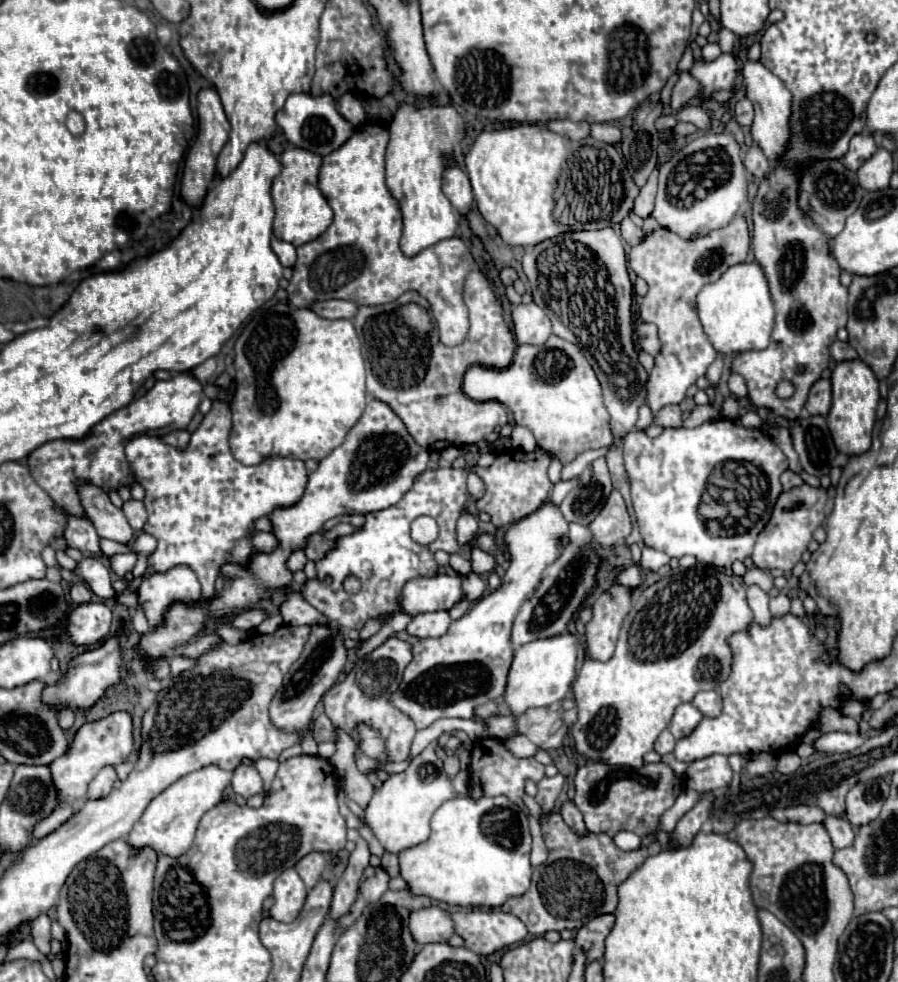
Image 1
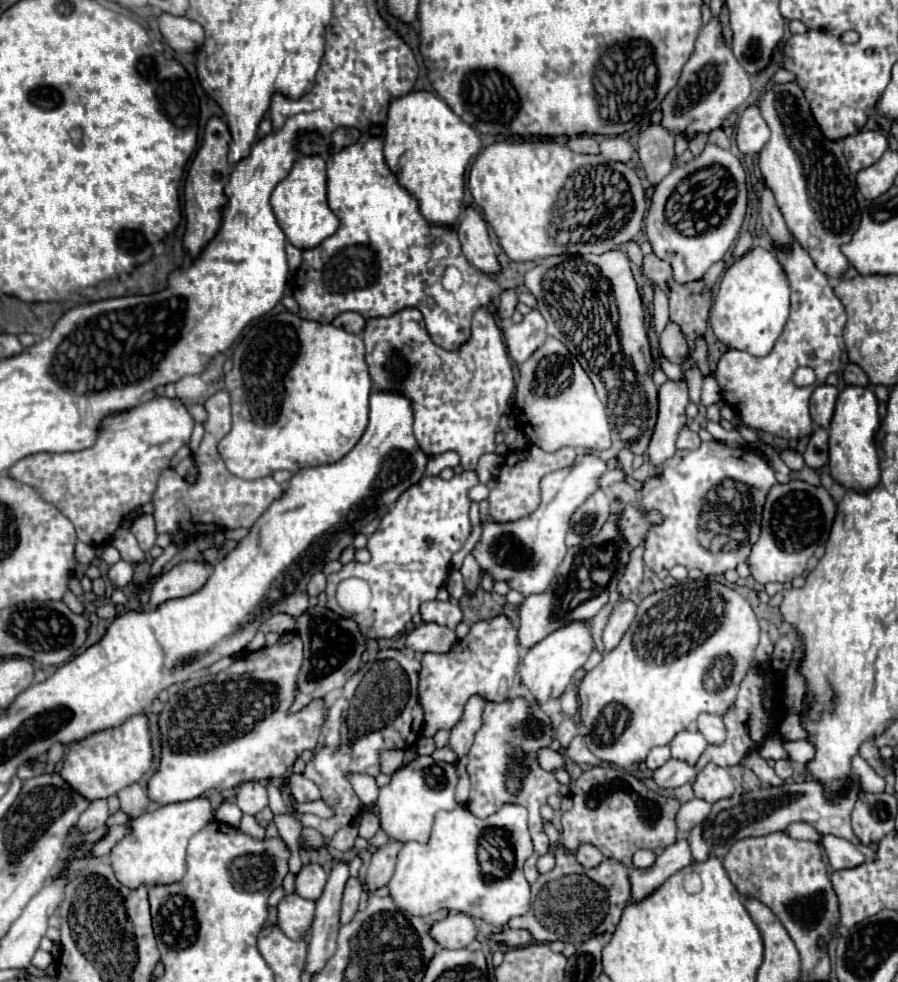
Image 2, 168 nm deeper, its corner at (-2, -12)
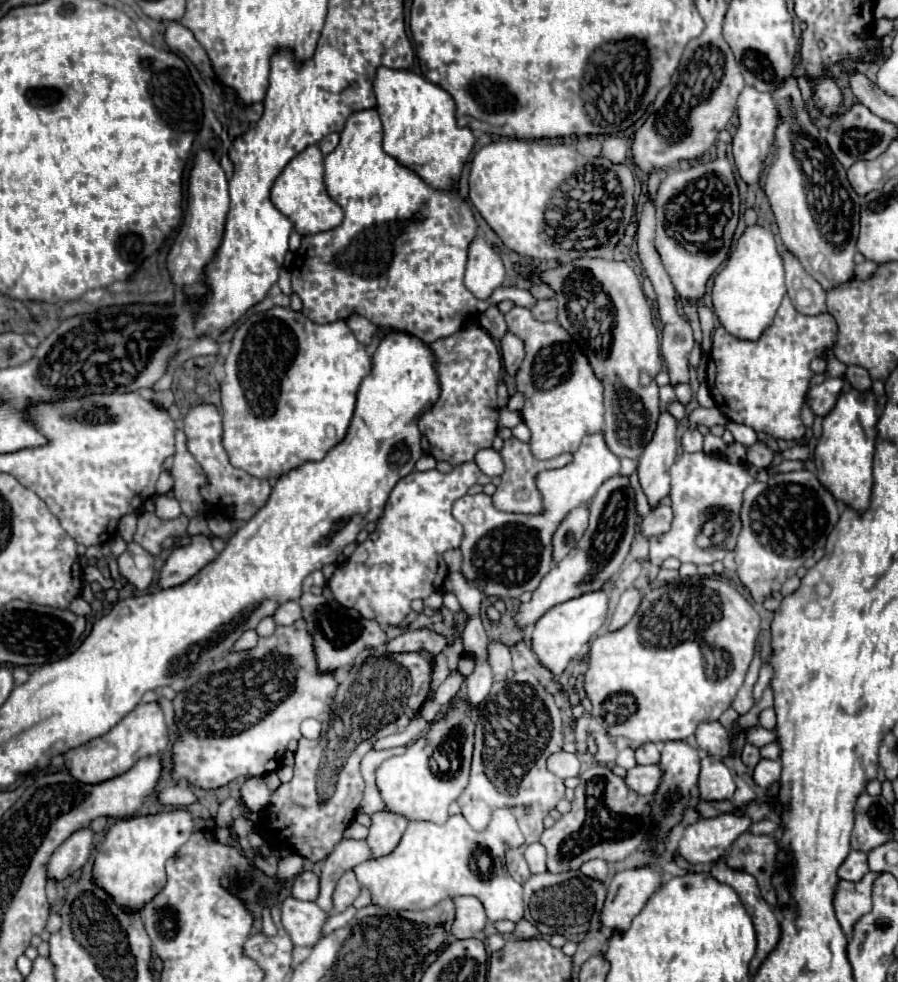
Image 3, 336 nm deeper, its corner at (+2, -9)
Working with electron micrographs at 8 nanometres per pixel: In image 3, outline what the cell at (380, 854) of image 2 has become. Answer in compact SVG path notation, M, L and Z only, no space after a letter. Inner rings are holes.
M387 810L375 812L371 820L373 822L369 826L369 836L367 836L371 858L381 858L385 854L391 854L397 848L397 842L401 840L407 828L407 820Z

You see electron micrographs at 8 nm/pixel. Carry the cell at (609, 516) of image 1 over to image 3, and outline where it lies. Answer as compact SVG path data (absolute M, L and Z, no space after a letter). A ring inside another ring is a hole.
M661 504L661 506L653 508L647 516L641 516L641 518L639 518L639 522L637 522L637 532L639 532L641 536L645 536L645 538L663 534L663 532L669 530L671 520L673 520L673 512L671 512L669 504Z

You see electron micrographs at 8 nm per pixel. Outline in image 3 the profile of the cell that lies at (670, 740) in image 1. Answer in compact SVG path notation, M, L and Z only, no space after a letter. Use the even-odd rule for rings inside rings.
M643 744L641 748L635 750L635 758L637 758L637 764L657 764L661 754L655 744Z

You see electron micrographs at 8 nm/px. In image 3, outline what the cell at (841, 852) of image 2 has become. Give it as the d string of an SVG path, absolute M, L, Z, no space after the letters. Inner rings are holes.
M855 850L849 852L845 862L837 870L839 878L851 880L851 882L861 880L867 872L869 872L869 868L867 868L867 854L865 852L855 852Z

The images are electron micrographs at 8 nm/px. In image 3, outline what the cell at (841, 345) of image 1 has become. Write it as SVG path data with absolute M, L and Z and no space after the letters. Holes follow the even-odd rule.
M849 366L847 372L845 372L845 378L849 380L849 384L855 390L869 390L871 388L869 372L865 368L861 368L861 366Z

